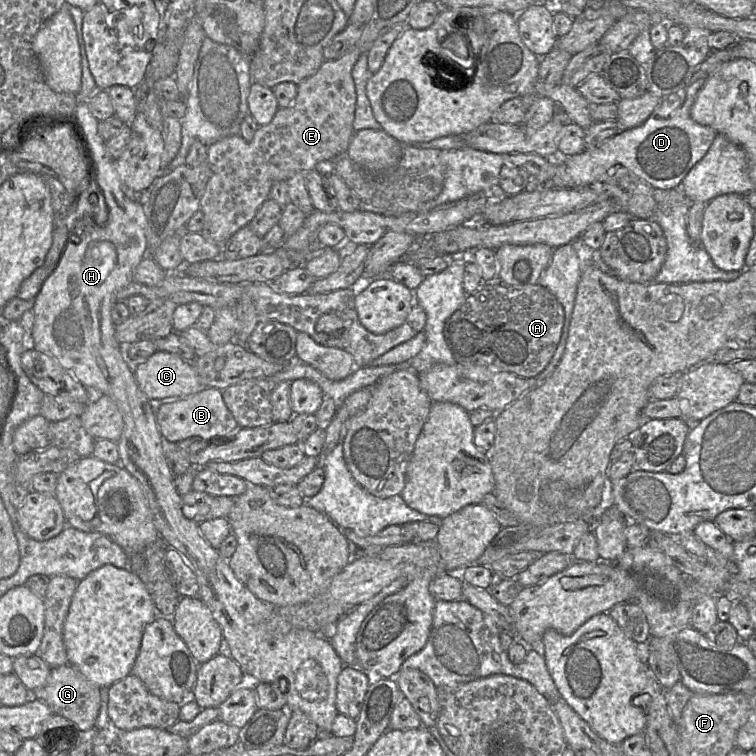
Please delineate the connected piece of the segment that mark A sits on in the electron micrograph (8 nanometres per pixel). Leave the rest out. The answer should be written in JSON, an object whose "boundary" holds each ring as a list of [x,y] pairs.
{"boundary":[[[487,282],[486,284],[482,284],[476,292],[467,295],[464,304],[457,311],[455,311],[446,321],[444,335],[445,340],[450,350],[452,351],[455,361],[457,363],[474,364],[485,366],[497,371],[512,372],[515,375],[523,378],[536,378],[549,364],[557,349],[558,343],[562,335],[564,320],[565,314],[563,306],[549,290],[539,284],[526,285],[522,287],[512,287],[505,285],[502,282]]]}

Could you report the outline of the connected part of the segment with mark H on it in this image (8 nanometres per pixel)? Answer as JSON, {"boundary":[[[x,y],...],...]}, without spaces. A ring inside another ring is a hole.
{"boundary":[[[79,101],[75,109],[75,118],[81,139],[97,168],[98,184],[107,207],[108,217],[105,223],[97,224],[90,216],[79,218],[69,237],[69,244],[55,270],[44,281],[35,298],[32,308],[34,325],[32,329],[32,347],[54,358],[62,368],[88,390],[95,394],[109,396],[117,405],[122,418],[123,428],[117,441],[119,464],[134,476],[147,499],[153,514],[154,524],[160,537],[178,550],[197,575],[199,583],[198,597],[210,608],[213,617],[221,627],[223,638],[227,641],[230,656],[241,666],[244,682],[241,686],[253,687],[258,682],[274,682],[279,678],[288,681],[288,698],[286,709],[300,710],[310,717],[318,726],[321,735],[331,735],[334,718],[339,713],[336,708],[337,681],[345,664],[333,648],[331,641],[320,634],[306,629],[292,629],[285,636],[273,636],[266,630],[266,618],[272,613],[273,603],[256,597],[234,574],[228,559],[224,558],[211,546],[199,530],[199,524],[186,518],[182,512],[182,495],[175,486],[175,475],[169,468],[164,456],[164,439],[155,420],[154,404],[139,388],[132,364],[125,357],[125,346],[115,337],[115,324],[111,310],[116,300],[116,292],[133,281],[133,272],[141,260],[148,255],[146,241],[146,217],[143,206],[127,198],[122,190],[115,160],[106,150],[105,140],[98,133],[99,121],[90,112],[89,101]]]}

